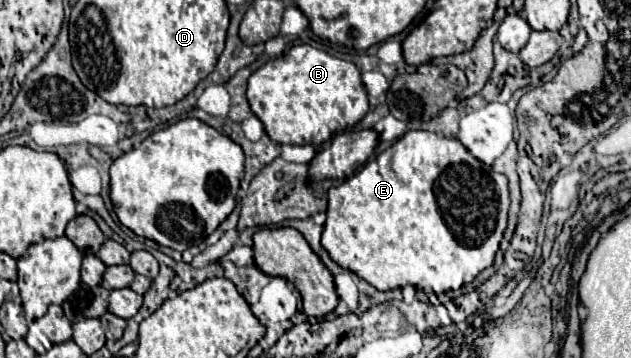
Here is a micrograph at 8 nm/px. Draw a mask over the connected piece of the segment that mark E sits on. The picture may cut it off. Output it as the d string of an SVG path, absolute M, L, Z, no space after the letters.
M410 130L400 140L396 140L390 148L386 148L382 154L378 154L372 162L368 162L352 178L348 178L340 186L328 190L328 210L326 210L326 224L324 224L324 232L322 232L322 246L326 248L326 252L338 266L354 272L358 278L366 280L380 292L404 288L410 284L410 286L422 288L424 292L440 294L440 292L448 292L448 290L458 290L460 286L472 282L482 270L486 270L494 264L494 256L502 242L504 230L508 226L508 208L510 208L510 192L508 192L506 176L496 174L492 170L488 170L488 174L486 174L486 166L480 160L476 160L456 138L446 138L446 136L438 136L438 134L424 132L424 130Z

